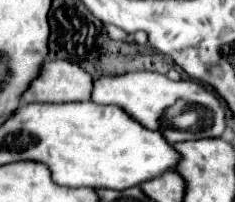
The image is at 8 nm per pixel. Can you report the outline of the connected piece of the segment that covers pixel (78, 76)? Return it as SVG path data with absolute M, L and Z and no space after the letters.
M65 59L45 61L39 75L21 95L23 103L71 103L91 97L93 79L87 71Z

